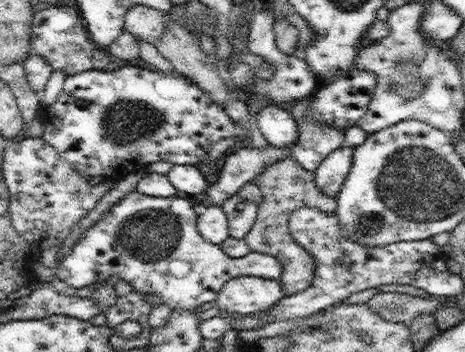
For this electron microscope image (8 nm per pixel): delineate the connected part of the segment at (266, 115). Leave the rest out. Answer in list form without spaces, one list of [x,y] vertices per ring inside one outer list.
[[[262,103],[256,110],[257,124],[270,146],[294,145],[299,136],[297,121],[286,106]]]

